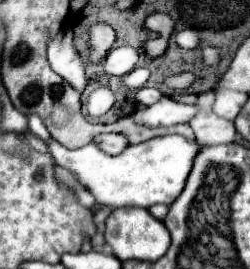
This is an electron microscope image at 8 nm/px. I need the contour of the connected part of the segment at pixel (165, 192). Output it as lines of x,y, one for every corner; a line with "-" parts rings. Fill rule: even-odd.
29,115
29,125
31,133
39,135
47,147
53,159
69,169
77,181
91,191
95,201
105,207
121,207
121,205
135,205
135,207
151,207
157,203
167,203
171,205
179,193
185,187
185,179
191,171
193,157
201,149
199,143
189,143
181,135
165,135
165,137
155,137
139,145
129,145
123,153
119,155
107,155
101,149
97,149
93,143
81,147
81,149
67,149
59,145
55,139
51,139
47,127
37,115

